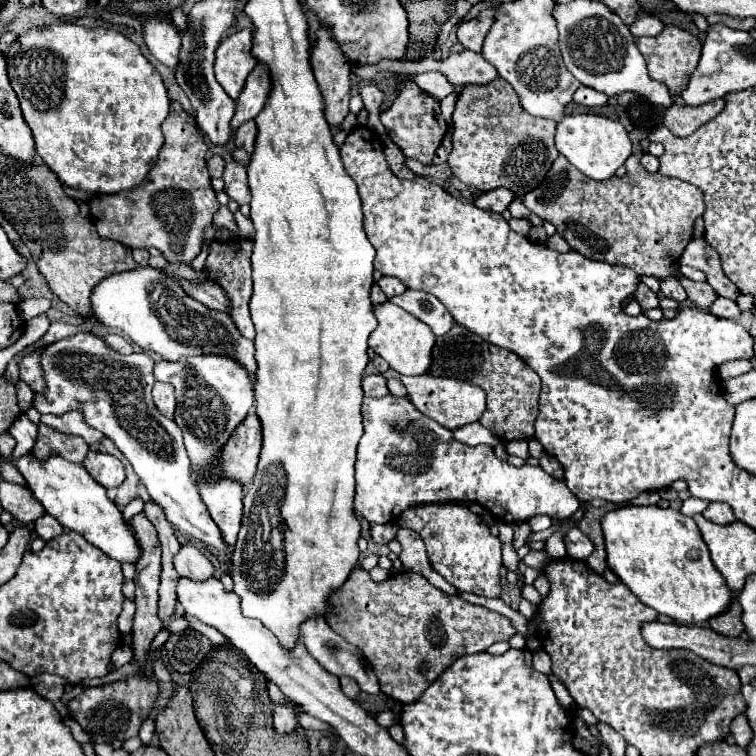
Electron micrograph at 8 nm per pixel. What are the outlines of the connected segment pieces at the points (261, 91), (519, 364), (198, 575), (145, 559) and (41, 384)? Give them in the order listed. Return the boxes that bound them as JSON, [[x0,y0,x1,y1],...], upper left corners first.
[[231,64,271,128],[431,324,541,442],[173,544,213,580],[131,514,163,662],[19,346,47,392]]

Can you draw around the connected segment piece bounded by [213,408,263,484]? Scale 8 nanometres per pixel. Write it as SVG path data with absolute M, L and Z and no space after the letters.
M255 408L247 414L247 418L235 428L227 444L221 452L221 464L213 470L215 476L229 476L243 484L247 484L257 470L259 452L263 442L263 428L259 424L259 416L255 416Z

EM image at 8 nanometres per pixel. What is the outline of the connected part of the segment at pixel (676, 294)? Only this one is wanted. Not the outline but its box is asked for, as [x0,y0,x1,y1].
[661,278,687,304]

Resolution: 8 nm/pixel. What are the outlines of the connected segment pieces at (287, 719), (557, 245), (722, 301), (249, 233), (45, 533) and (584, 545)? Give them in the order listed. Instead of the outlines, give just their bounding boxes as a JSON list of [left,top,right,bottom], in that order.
[[273,704,299,734],[545,234,571,252],[709,298,741,318],[235,210,253,238],[35,516,63,540],[563,526,593,560]]

